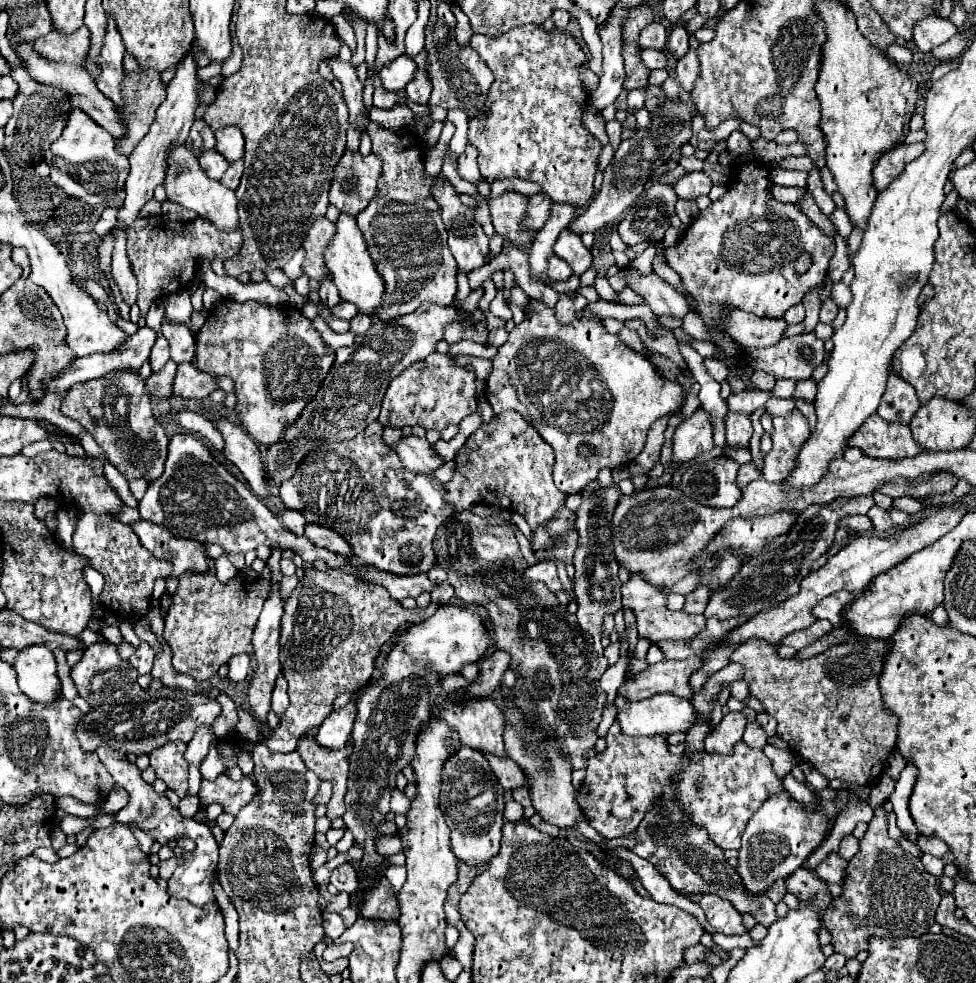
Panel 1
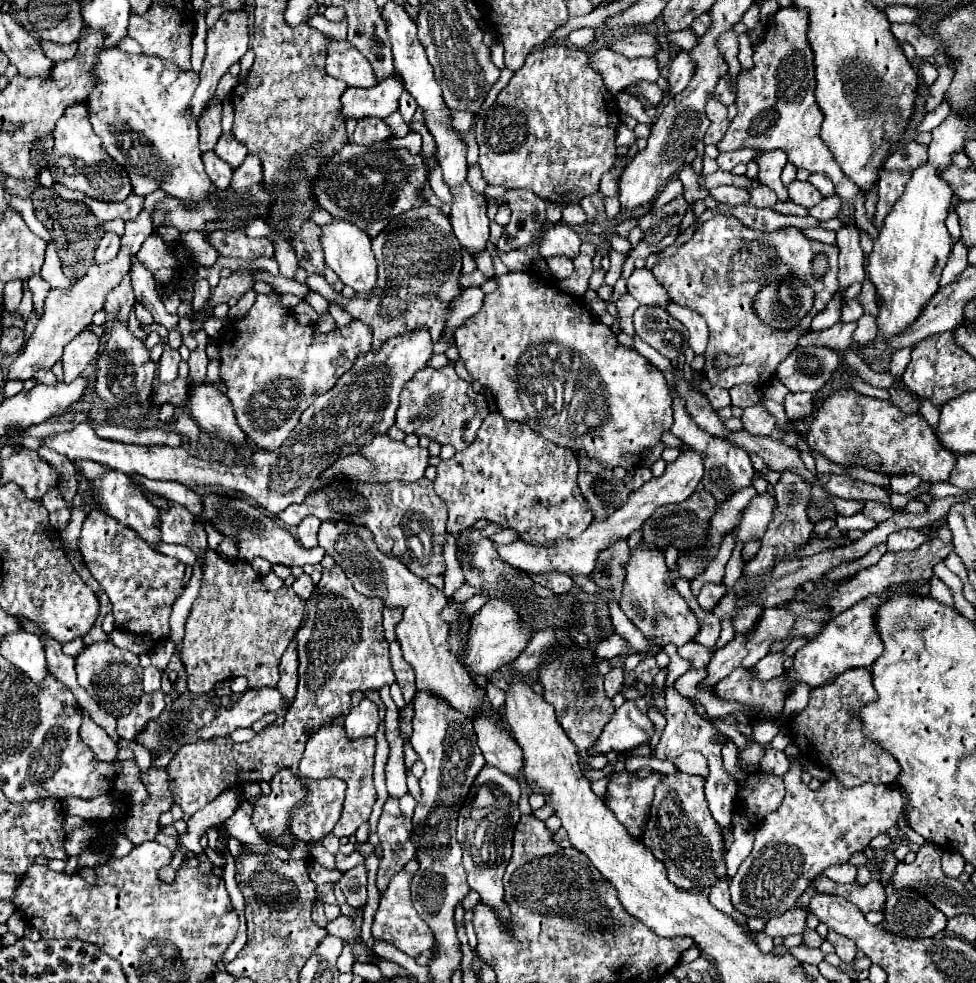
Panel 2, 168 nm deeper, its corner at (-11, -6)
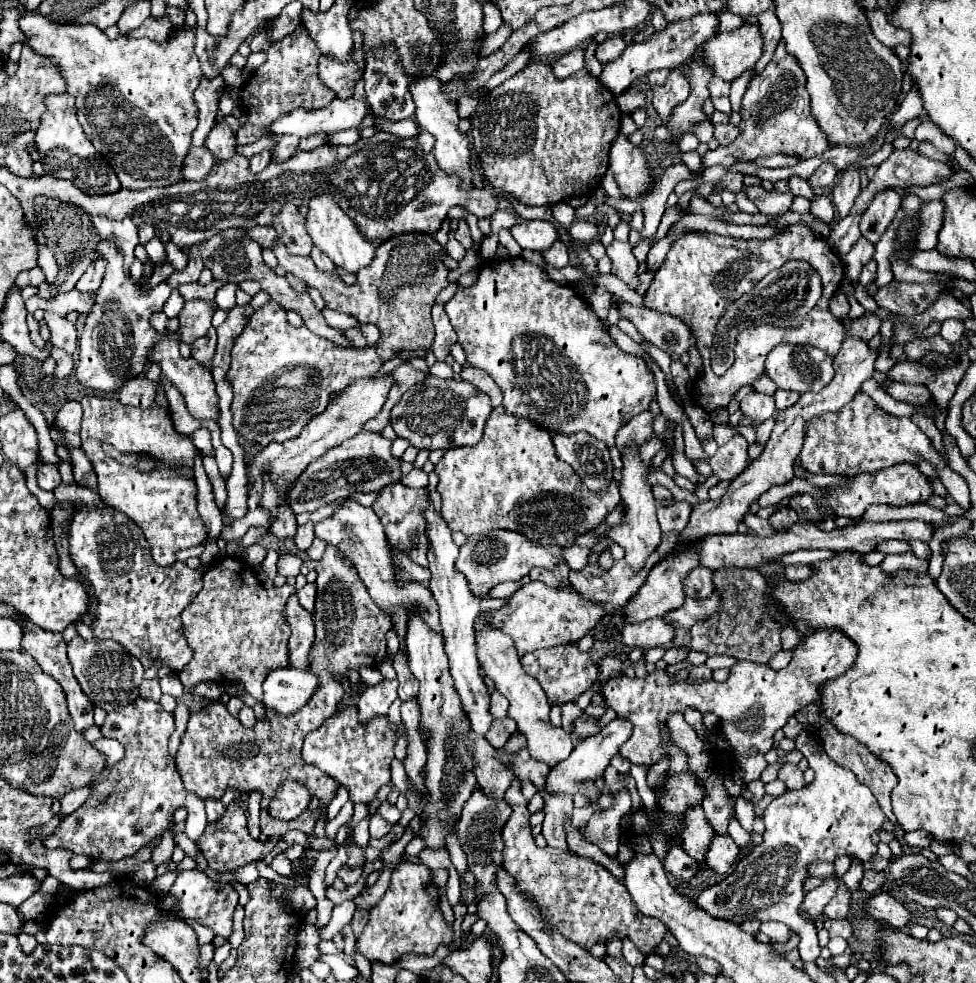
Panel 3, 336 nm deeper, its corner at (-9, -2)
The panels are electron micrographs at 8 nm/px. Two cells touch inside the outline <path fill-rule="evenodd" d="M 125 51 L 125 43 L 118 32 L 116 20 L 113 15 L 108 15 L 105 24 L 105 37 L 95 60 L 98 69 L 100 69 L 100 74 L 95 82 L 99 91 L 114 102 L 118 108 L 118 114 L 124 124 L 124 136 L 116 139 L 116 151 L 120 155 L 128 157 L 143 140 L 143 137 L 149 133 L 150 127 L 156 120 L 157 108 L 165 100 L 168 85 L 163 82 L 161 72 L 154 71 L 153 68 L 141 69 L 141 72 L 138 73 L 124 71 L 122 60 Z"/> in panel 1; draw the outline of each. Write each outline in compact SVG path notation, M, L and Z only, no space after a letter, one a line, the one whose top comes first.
M108 15L105 24L105 37L95 60L98 69L100 69L100 74L95 82L99 91L114 102L118 109L124 105L120 87L125 75L122 61L125 51L125 43L118 32L116 20L113 15Z
M153 68L141 69L141 72L126 72L121 84L121 93L124 97L124 105L118 109L118 114L122 124L124 124L124 136L116 139L116 151L125 157L133 153L133 149L139 145L143 137L150 130L156 120L157 108L162 104L166 97L167 84L163 82L161 72L154 71Z

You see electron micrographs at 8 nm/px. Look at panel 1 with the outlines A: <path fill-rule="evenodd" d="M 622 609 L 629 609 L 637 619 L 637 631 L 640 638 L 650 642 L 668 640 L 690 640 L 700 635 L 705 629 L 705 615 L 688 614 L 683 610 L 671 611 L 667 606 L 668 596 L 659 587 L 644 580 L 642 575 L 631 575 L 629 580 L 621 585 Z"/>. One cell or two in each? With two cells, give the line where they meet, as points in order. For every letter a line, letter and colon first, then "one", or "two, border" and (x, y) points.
A: one

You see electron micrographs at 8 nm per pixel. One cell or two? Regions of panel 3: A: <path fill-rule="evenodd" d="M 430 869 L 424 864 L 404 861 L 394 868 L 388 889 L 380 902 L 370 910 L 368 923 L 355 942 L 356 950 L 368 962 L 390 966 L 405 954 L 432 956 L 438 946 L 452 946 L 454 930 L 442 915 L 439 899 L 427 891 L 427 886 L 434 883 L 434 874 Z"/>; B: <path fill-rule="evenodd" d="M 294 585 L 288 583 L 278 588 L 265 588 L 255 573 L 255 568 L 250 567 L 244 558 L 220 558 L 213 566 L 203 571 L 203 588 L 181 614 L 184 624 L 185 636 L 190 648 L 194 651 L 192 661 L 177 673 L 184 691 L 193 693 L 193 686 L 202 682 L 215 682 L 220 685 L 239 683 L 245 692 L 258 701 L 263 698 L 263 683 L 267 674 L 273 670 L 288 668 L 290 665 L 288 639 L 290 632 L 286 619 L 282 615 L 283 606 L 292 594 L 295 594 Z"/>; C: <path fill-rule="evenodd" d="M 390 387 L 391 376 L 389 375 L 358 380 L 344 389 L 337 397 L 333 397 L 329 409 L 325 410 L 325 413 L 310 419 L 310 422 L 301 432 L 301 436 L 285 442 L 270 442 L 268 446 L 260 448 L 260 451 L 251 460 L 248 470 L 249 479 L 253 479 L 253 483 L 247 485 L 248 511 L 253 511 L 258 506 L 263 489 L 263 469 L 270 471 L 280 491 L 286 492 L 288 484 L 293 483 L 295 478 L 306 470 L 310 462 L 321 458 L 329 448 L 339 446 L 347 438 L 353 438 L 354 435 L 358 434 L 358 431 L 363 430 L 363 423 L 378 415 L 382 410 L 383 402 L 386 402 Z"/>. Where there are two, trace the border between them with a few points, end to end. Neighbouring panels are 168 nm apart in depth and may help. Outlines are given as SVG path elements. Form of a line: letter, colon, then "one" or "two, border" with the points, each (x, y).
A: one
B: one
C: one

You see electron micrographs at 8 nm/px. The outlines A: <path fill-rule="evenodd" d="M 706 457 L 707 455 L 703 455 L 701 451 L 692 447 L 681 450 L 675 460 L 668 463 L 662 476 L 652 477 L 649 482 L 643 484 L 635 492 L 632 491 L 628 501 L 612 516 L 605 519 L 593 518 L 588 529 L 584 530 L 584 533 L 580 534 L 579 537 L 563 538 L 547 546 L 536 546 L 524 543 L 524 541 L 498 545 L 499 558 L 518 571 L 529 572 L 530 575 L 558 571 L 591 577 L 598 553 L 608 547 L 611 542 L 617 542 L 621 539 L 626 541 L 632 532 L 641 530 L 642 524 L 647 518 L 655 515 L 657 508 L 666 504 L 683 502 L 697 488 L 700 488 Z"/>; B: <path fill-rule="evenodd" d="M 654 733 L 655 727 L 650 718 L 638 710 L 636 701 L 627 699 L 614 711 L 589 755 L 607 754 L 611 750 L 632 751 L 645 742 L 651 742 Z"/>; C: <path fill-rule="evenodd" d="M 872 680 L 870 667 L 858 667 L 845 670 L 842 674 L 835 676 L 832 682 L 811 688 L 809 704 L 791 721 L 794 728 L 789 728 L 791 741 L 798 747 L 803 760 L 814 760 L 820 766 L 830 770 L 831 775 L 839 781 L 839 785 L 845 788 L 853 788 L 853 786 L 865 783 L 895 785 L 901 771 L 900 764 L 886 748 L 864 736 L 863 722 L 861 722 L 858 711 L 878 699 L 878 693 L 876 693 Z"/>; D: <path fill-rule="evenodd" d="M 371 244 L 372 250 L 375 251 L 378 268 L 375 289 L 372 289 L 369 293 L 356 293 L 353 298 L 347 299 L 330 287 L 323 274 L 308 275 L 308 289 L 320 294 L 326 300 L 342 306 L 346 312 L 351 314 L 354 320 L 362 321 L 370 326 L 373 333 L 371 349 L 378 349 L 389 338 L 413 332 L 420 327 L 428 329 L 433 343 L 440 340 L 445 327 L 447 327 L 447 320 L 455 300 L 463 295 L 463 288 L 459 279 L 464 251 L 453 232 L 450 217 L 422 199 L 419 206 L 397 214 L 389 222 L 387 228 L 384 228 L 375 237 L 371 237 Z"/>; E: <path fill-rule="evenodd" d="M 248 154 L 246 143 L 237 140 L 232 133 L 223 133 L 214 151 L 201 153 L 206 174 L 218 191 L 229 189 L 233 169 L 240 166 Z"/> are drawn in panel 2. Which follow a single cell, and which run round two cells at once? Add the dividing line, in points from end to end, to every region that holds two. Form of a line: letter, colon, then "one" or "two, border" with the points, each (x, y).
A: one
B: one
C: one
D: one
E: two, border (212, 151), (223, 159), (233, 168)

